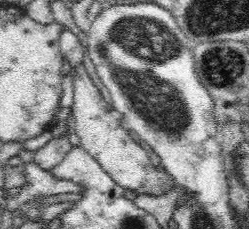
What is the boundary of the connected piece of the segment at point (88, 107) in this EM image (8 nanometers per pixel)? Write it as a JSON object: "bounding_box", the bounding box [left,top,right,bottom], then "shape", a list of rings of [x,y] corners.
{"bounding_box":[68,63,174,195],"shape":[[[70,63],[70,83],[72,83],[72,105],[68,119],[69,135],[75,145],[84,150],[98,162],[109,179],[116,185],[130,190],[133,195],[160,195],[174,189],[174,179],[160,167],[158,163],[150,160],[149,152],[144,150],[137,138],[124,127],[121,116],[114,109],[105,107],[105,102],[100,99],[100,91],[96,87],[88,87],[90,75],[86,69],[78,63]]]}

